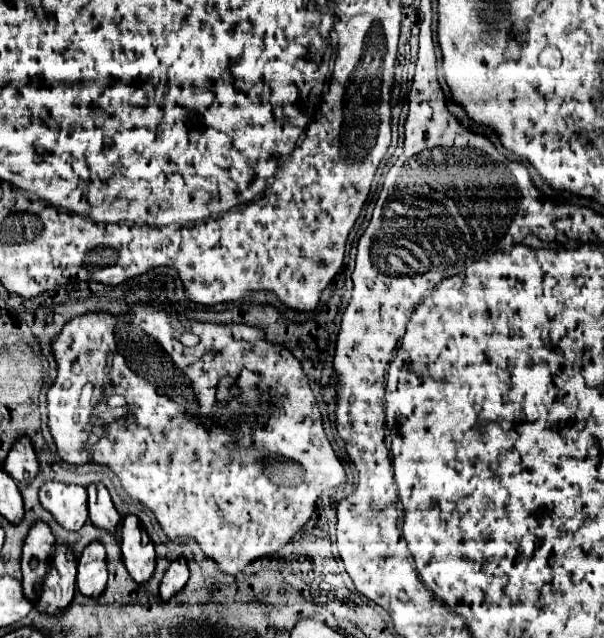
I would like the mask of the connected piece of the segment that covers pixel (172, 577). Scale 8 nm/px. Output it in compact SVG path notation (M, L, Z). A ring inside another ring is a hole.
M175 559L163 575L161 581L161 599L169 601L175 593L179 593L189 579L189 567L185 559Z

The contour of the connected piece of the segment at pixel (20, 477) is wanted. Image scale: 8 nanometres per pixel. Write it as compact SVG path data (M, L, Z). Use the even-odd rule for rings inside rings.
M21 437L13 449L9 451L7 459L3 461L3 471L13 477L19 485L29 485L39 473L39 461L35 457L33 445L27 437Z

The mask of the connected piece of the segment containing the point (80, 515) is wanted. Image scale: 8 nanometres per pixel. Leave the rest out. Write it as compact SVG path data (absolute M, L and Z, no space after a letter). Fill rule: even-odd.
M45 483L39 491L39 501L67 531L79 531L89 521L87 491L79 485Z

